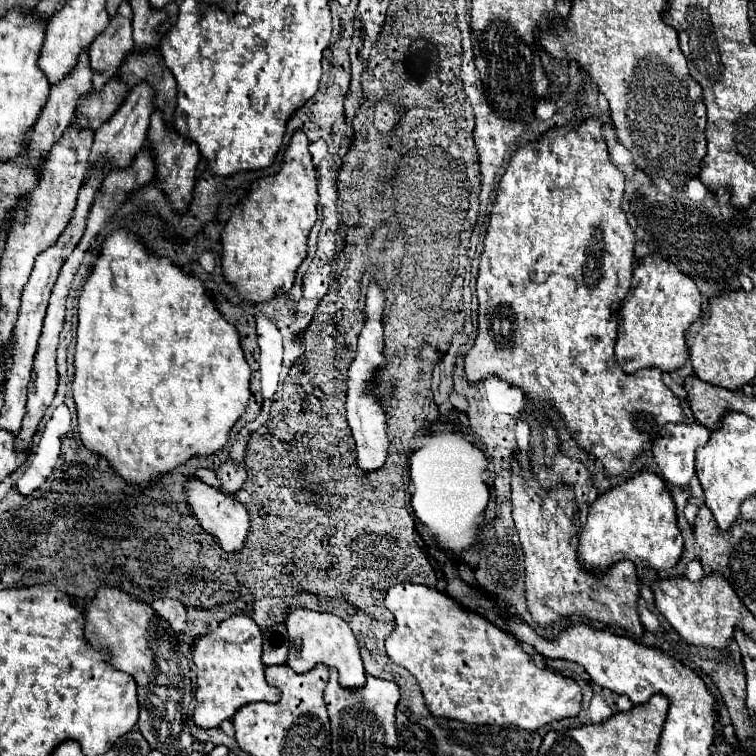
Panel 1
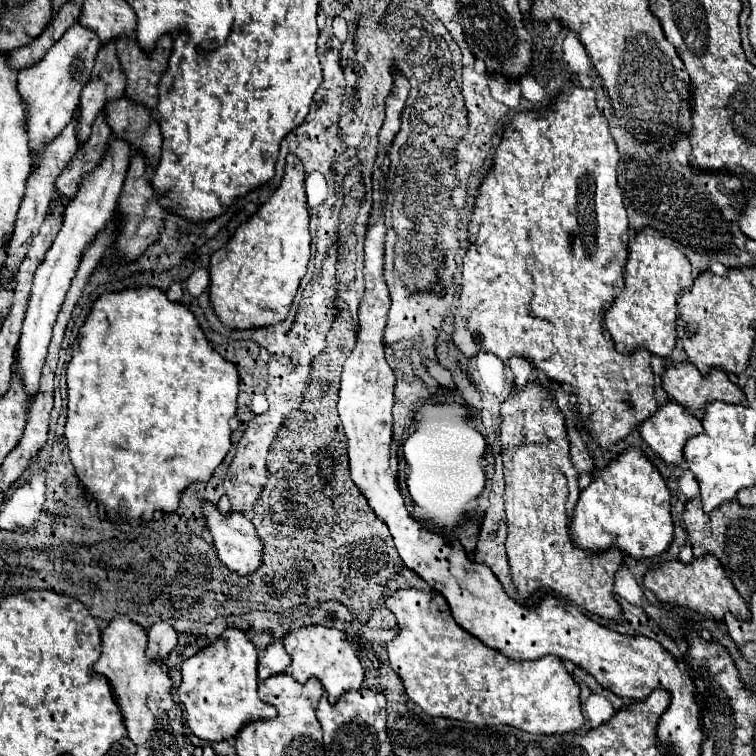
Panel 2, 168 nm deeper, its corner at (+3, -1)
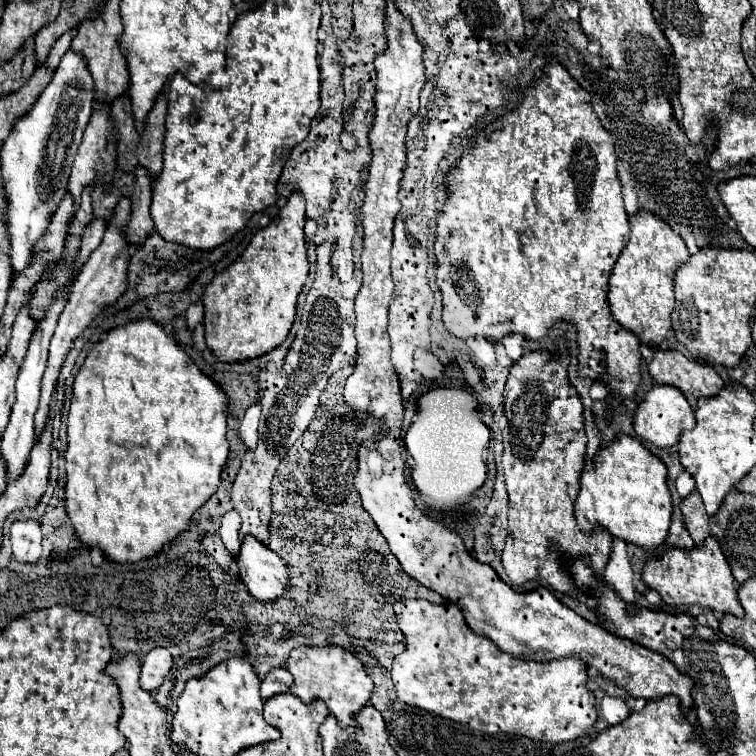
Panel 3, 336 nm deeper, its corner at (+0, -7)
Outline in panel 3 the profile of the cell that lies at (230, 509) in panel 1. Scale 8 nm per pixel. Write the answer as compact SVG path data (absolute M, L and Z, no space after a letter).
M243 538L235 562L239 566L241 582L259 600L279 598L289 586L287 564L279 554L255 538Z

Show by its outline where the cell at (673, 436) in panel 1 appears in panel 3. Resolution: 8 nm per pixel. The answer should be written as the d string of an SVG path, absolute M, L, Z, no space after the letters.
M655 384L647 392L645 400L639 402L637 414L633 418L633 426L635 426L635 432L639 438L653 442L659 448L673 448L673 446L677 446L681 434L695 426L695 414L693 414L693 408L689 406L689 402L685 400L685 396L681 394L681 390L677 390L673 386Z

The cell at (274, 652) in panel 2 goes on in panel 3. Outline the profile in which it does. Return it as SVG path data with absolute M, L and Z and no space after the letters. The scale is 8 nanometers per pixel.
M277 668L277 670L271 670L263 680L261 680L261 698L267 700L275 694L281 694L281 692L287 692L289 686L293 684L293 678L289 674L287 668Z

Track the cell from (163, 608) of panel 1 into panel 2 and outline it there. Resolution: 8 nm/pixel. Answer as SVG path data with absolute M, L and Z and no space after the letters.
M156 622L150 630L148 630L148 648L146 648L146 656L152 662L158 660L166 660L168 654L172 652L172 648L178 644L178 634L174 632L174 628L170 626L170 622Z

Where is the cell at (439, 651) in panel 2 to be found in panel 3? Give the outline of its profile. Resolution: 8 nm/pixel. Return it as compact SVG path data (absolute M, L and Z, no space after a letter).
M401 600L395 602L393 608L399 620L399 628L405 634L405 649L399 656L395 656L391 676L397 688L397 698L407 706L429 710L441 718L451 718L455 722L461 722L463 726L487 734L511 732L527 736L531 740L553 744L575 740L591 732L597 720L597 710L595 698L585 686L587 666L581 660L559 658L541 664L513 658L501 652L489 638L473 634L465 624L461 610L451 602L445 606L431 604L425 600Z

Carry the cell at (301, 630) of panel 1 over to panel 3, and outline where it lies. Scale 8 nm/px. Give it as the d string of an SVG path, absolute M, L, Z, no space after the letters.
M329 644L329 646L301 646L291 650L287 660L287 670L293 674L293 686L289 692L299 696L303 702L311 702L315 698L323 700L331 714L335 714L339 726L355 726L353 714L361 710L373 692L373 680L367 676L365 666L357 660L349 650Z

